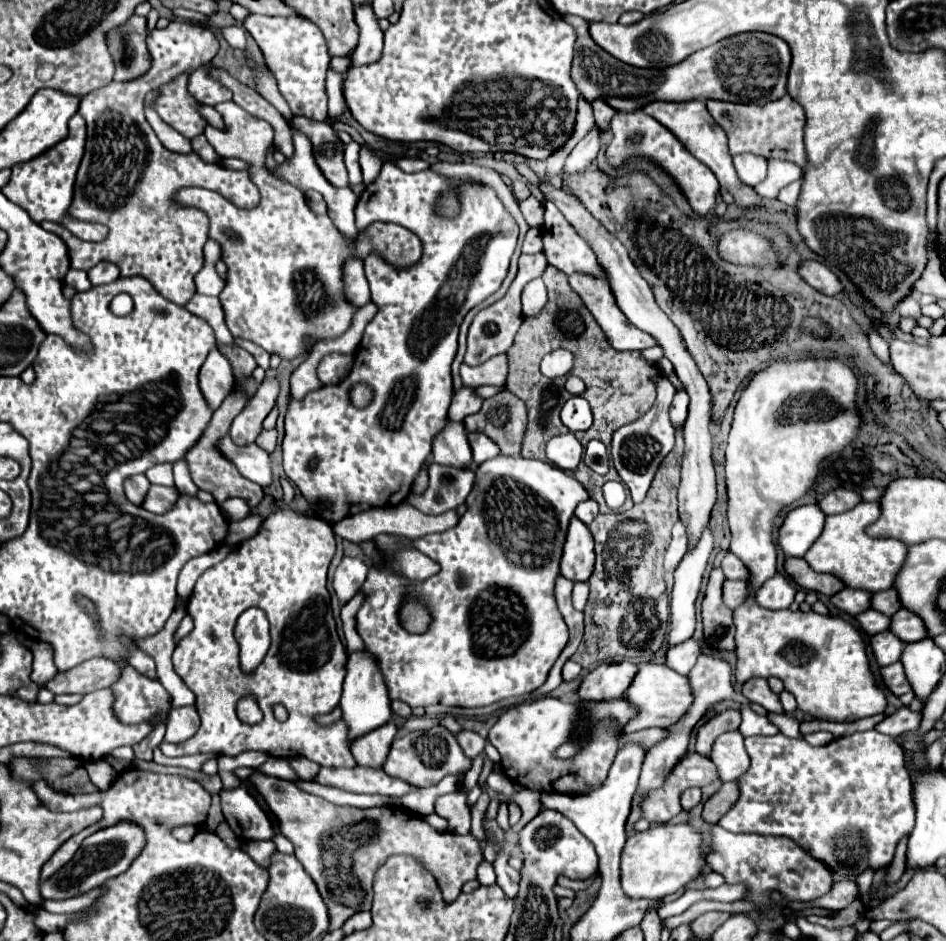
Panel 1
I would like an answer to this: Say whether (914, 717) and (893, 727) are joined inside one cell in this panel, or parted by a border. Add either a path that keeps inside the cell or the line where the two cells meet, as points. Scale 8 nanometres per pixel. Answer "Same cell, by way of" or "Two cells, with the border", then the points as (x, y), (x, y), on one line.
Same cell, by way of (904, 726)

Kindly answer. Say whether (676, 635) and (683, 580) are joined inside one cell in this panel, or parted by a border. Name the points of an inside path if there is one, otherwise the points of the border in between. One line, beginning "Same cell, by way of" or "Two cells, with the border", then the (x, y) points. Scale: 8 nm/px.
Same cell, by way of (684, 608)

